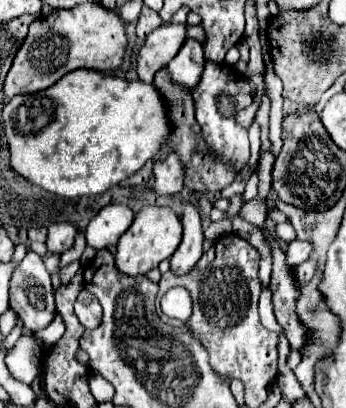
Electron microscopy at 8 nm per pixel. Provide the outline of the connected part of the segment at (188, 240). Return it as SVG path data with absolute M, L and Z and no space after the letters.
M195 204L183 206L183 240L179 248L171 256L171 272L183 276L195 268L197 260L203 254L203 232L201 232L201 216Z

